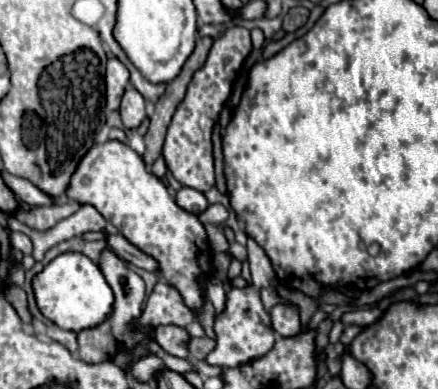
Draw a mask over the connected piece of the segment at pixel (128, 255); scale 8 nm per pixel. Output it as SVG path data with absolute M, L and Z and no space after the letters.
M108 234L106 238L108 246L114 248L114 252L118 252L118 256L122 256L126 262L138 266L138 268L144 268L148 272L154 272L154 274L160 274L160 264L146 252L142 252L140 248L136 248L132 242L128 242L122 234Z

